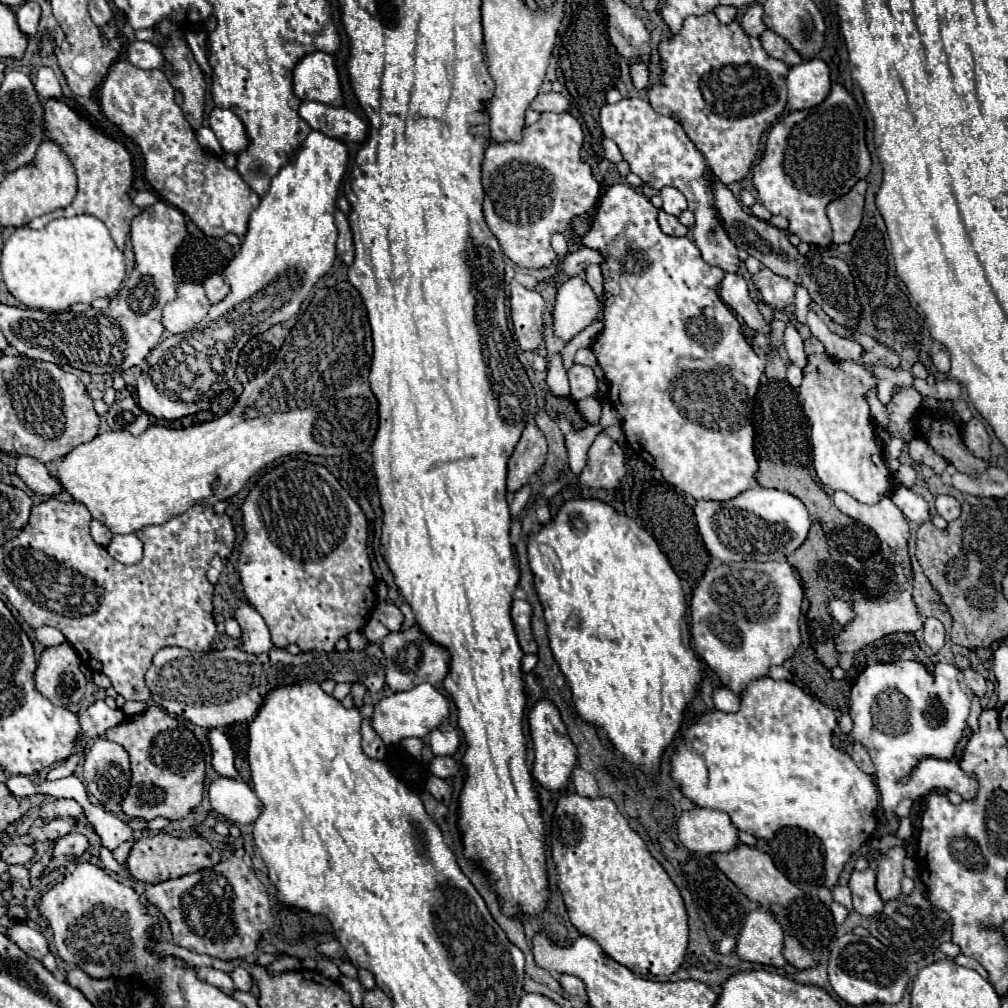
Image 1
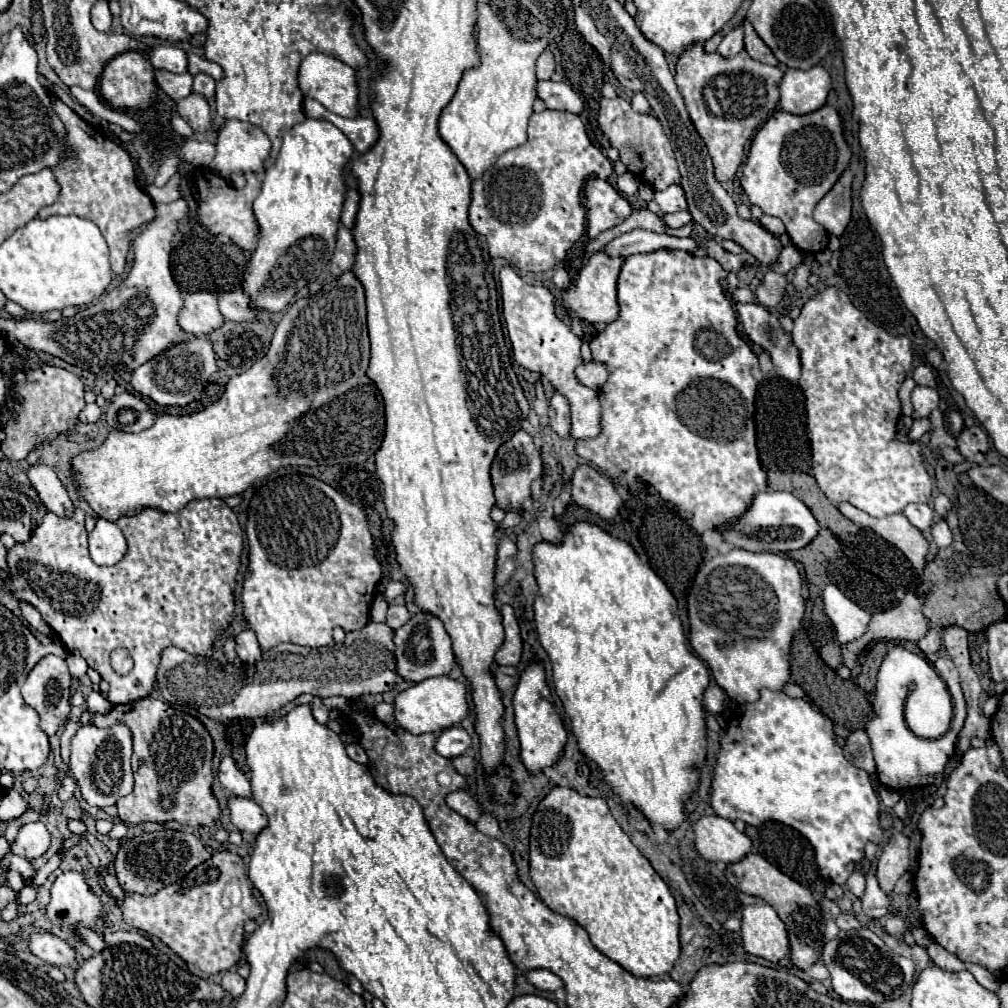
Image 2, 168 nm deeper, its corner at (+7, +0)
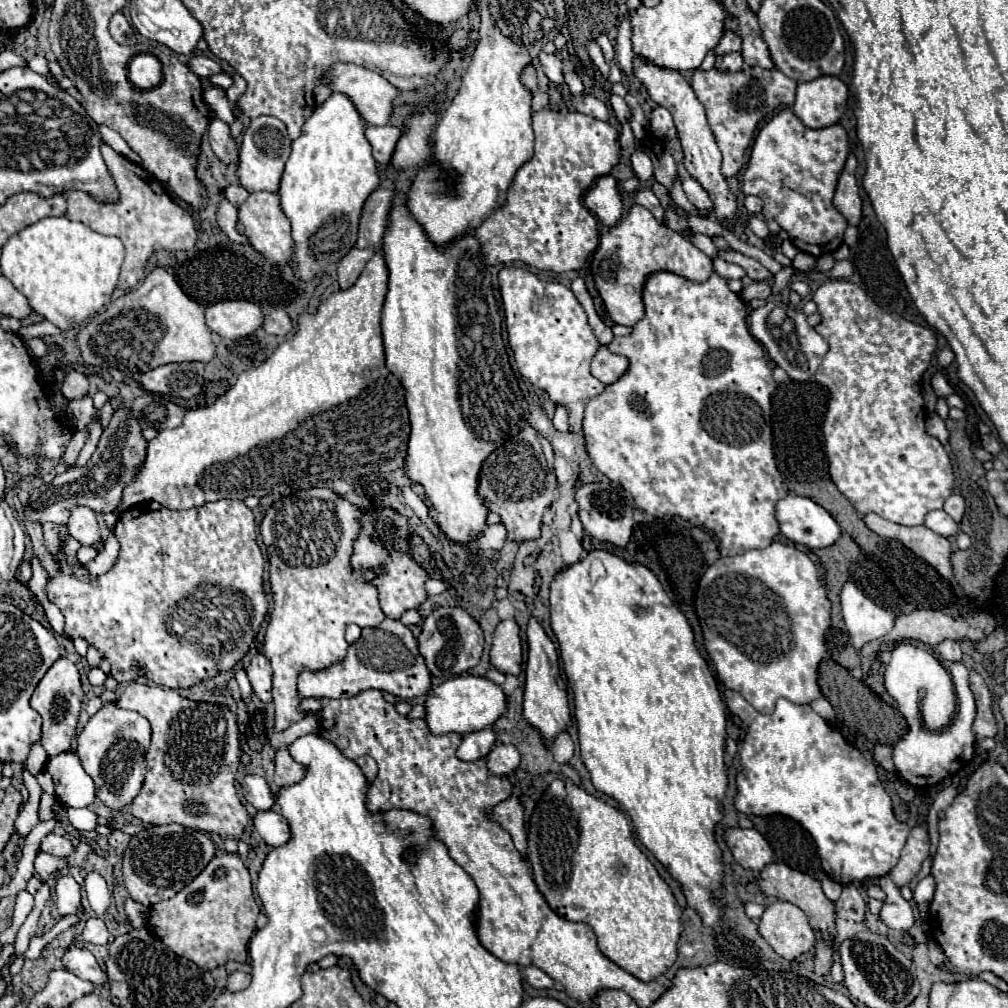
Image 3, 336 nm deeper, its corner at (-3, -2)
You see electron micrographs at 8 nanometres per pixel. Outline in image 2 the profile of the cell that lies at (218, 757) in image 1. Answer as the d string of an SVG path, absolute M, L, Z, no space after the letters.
M228 753L222 755L222 763L220 763L220 769L218 769L218 779L224 785L224 789L228 789L232 795L238 795L238 797L250 797L252 795L250 781L236 767L234 759Z

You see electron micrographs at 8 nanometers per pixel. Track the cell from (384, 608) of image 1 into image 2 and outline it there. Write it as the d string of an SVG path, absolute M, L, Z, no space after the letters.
M390 605L390 607L388 607L386 623L388 623L392 629L400 629L408 619L410 619L410 613L408 613L406 607L402 607L402 605Z

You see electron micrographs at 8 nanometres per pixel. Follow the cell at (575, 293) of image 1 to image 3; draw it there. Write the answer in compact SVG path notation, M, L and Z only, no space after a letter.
M634 205L616 227L602 235L600 245L592 255L590 267L610 319L626 327L632 327L638 323L638 319L642 319L642 283L646 275L664 269L678 273L690 281L706 281L714 271L712 259L708 257L706 275L706 255L690 241L686 241L680 233L658 223L652 213L640 205Z

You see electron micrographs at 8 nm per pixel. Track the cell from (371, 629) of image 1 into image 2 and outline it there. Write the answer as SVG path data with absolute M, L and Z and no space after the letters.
M376 595L372 607L370 607L370 621L374 623L382 623L386 619L386 609L388 609L388 601L382 599L380 595Z

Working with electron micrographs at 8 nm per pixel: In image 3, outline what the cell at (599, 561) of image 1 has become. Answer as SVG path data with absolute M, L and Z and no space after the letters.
M592 549L584 559L580 559L574 565L568 565L560 569L550 585L550 627L558 639L560 645L560 657L564 665L564 673L568 677L568 685L574 691L574 717L578 723L578 739L580 739L580 755L590 771L592 783L598 791L614 797L622 809L630 815L638 839L644 843L644 847L654 853L654 857L668 869L668 873L680 881L684 895L688 899L688 905L694 907L700 915L706 927L712 927L720 921L720 909L710 903L714 891L718 891L722 883L722 857L720 849L714 841L714 827L722 819L722 799L728 787L728 777L724 771L724 746L726 738L727 715L726 706L721 693L716 685L716 679L706 663L706 659L700 655L700 651L694 645L692 627L688 625L688 619L684 613L672 603L672 599L666 595L664 587L656 579L656 575L646 569L640 563L628 563L622 557L616 557L614 553L606 549Z

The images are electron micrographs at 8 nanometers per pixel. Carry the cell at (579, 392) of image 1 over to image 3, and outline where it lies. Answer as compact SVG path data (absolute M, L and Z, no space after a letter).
M600 347L592 359L592 375L604 385L618 381L626 369L628 369L628 359L610 353L608 347Z

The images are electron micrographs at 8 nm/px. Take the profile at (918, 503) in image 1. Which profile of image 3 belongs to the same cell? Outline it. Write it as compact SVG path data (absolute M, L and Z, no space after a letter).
M940 509L940 511L930 511L930 513L926 515L924 525L926 525L928 529L936 531L936 533L942 535L942 537L952 537L952 535L958 533L956 521L954 521L950 515L946 515L942 509Z

